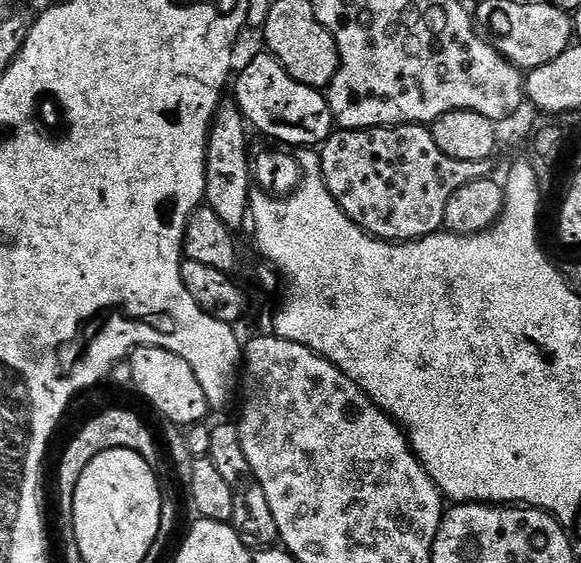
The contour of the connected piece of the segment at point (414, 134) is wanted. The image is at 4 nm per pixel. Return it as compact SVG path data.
M422 124L377 126L371 130L339 129L322 143L320 157L324 184L342 211L373 238L382 238L386 242L415 242L417 238L439 233L446 225L444 211L448 208L448 200L452 200L452 192L488 174L486 162L452 160L452 156L444 156L436 140L432 140L432 132Z

